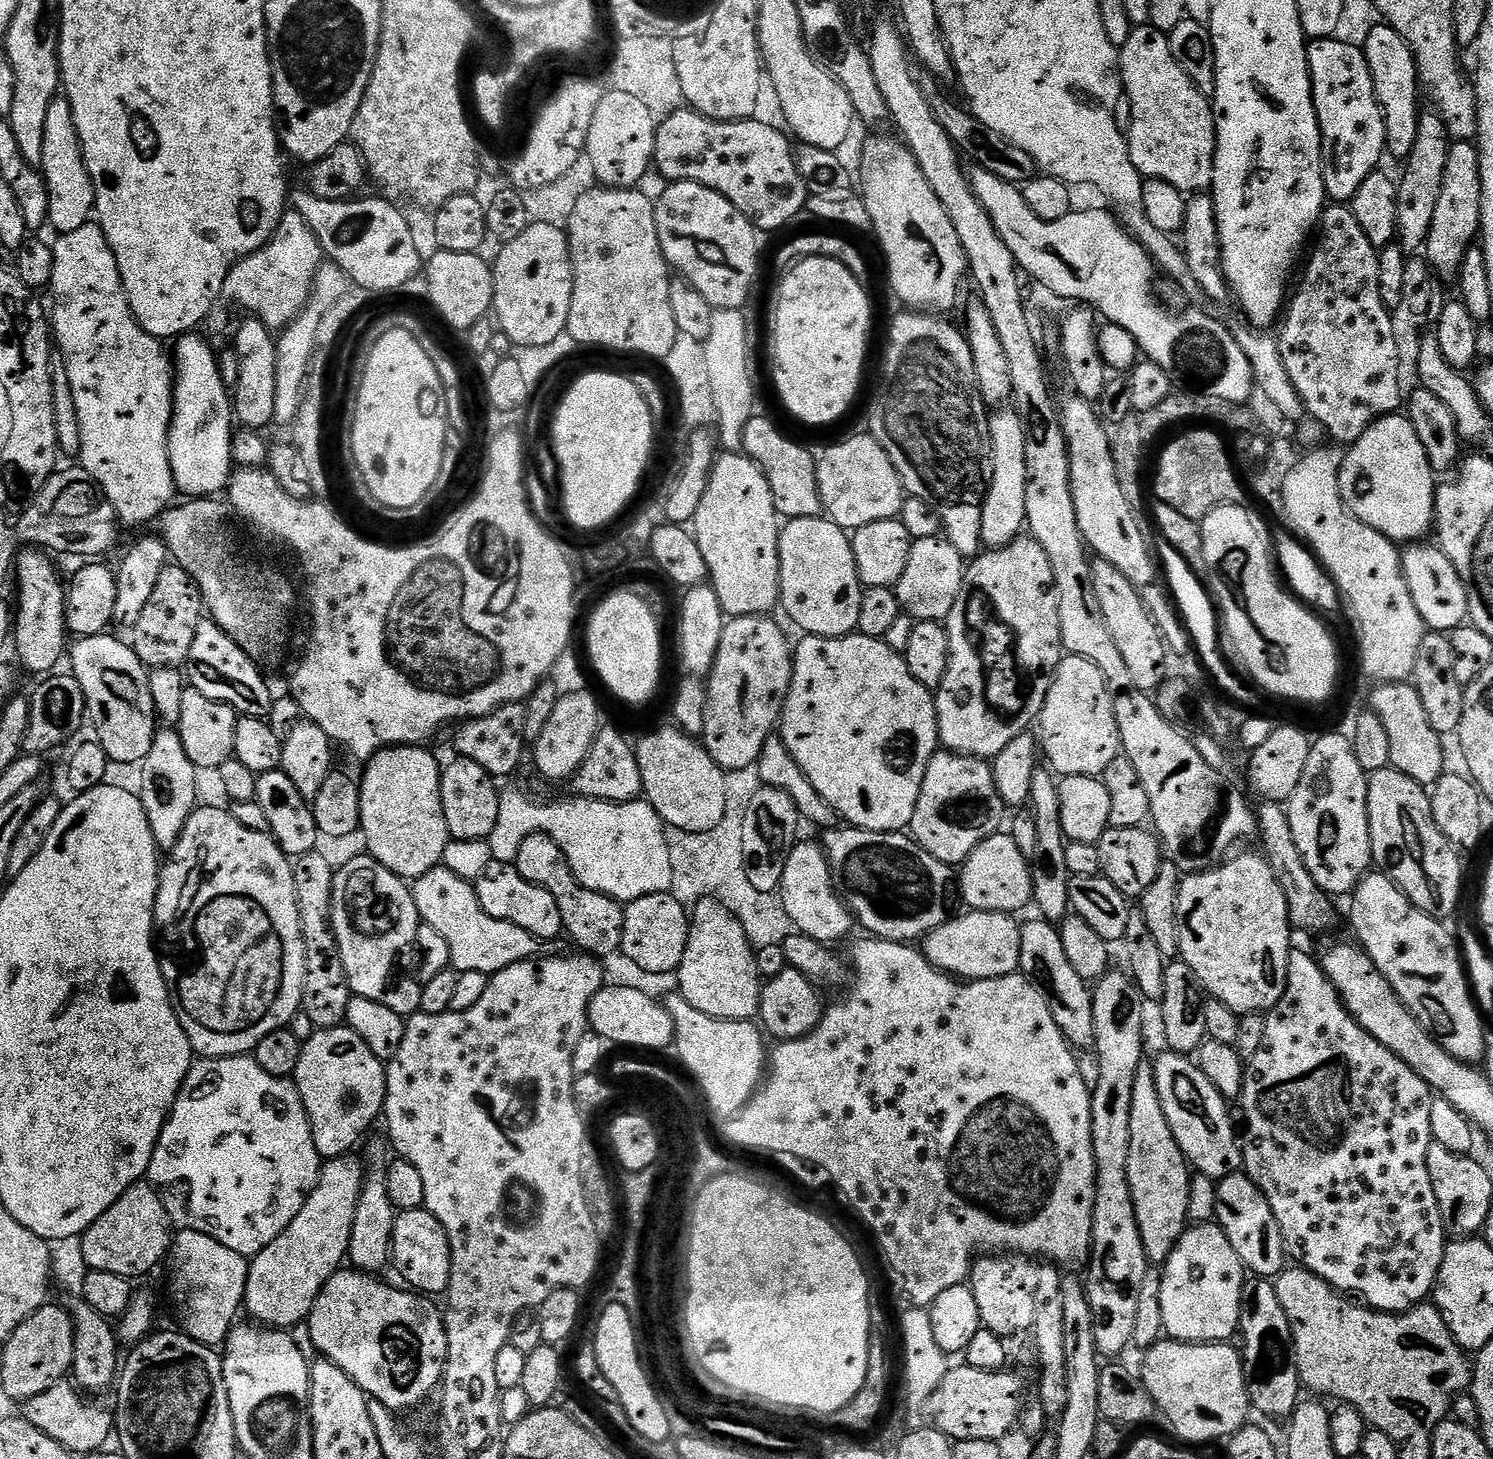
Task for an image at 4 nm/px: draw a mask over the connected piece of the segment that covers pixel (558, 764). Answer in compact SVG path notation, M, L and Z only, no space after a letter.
M592 690L582 693L566 694L559 697L550 720L543 727L542 734L534 742L530 756L536 759L536 768L548 780L571 781L576 775L586 754L590 754L590 746L594 742L596 733L602 727L600 721L600 704Z

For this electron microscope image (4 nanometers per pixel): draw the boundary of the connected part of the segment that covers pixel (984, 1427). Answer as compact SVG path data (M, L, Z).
M967 1366L949 1367L930 1401L935 1427L958 1440L995 1440L1017 1427L1022 1395L1020 1380L1011 1370L987 1372Z

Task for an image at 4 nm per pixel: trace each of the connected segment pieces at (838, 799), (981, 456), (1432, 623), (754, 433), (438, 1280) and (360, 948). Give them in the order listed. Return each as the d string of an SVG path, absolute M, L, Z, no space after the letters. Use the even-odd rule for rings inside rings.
M859 634L846 636L804 636L794 644L792 658L792 681L790 690L784 699L784 711L780 714L778 735L784 742L786 750L793 756L794 762L804 772L804 776L814 786L818 794L829 804L841 821L851 827L860 828L864 832L897 832L903 833L911 825L914 818L914 806L918 806L918 794L922 790L922 782L926 778L926 766L938 751L940 731L936 721L936 701L933 693L914 674L910 674L910 666L903 655L890 650L885 639L870 638Z
M904 310L901 316L892 320L888 328L888 349L884 352L884 381L880 384L880 397L872 404L868 412L867 431L886 450L890 462L894 462L894 470L898 470L900 480L904 484L904 491L908 496L922 498L934 510L942 525L943 535L962 553L965 558L972 558L981 551L982 545L982 510L984 499L988 493L990 479L990 457L992 455L992 439L988 433L988 417L990 409L985 404L982 394L978 390L978 378L974 374L974 354L970 354L967 335L960 332L954 325L940 314L933 314L923 310Z
M1417 542L1405 547L1402 552L1404 577L1410 590L1410 598L1414 598L1414 607L1422 614L1425 629L1433 632L1451 634L1468 620L1468 595L1466 586L1450 558L1438 546L1432 548L1428 542Z
M760 414L746 422L743 455L750 457L760 467L766 482L770 482L770 494L781 517L788 520L814 518L824 512L824 503L818 490L815 455L811 456L796 440L791 440L778 425Z
M415 1208L409 1212L400 1212L394 1222L392 1231L391 1267L405 1280L409 1289L429 1297L447 1293L450 1286L450 1266L452 1265L452 1247L446 1230L442 1230L442 1222L434 1218L428 1209Z
M361 854L353 860L346 861L341 868L339 865L335 869L332 877L332 929L336 935L342 966L346 970L348 986L355 995L370 998L374 1002L382 1002L382 1006L390 1006L394 1014L405 1018L420 1011L422 1002L419 990L407 992L404 988L396 988L400 984L400 975L408 968L408 959L411 956L413 959L416 935L421 923L418 910L414 906L411 887L371 856Z

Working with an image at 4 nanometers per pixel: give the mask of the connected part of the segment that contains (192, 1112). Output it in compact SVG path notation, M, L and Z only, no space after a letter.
M245 1054L243 1056L222 1056L219 1060L200 1058L193 1063L188 1077L184 1080L184 1085L180 1088L172 1112L168 1115L168 1121L164 1124L162 1134L158 1138L156 1153L152 1155L146 1180L159 1192L168 1216L177 1229L194 1230L198 1234L213 1236L218 1242L222 1242L222 1246L234 1250L239 1256L251 1258L257 1256L266 1246L270 1246L270 1242L274 1242L274 1238L278 1238L278 1234L282 1234L286 1230L286 1226L290 1226L290 1222L294 1222L294 1218L298 1218L298 1210L302 1210L302 1206L306 1206L306 1198L318 1182L321 1167L322 1157L314 1146L306 1106L302 1102L295 1083L283 1076L266 1074L266 1070L262 1070L262 1066L258 1066L255 1058Z

